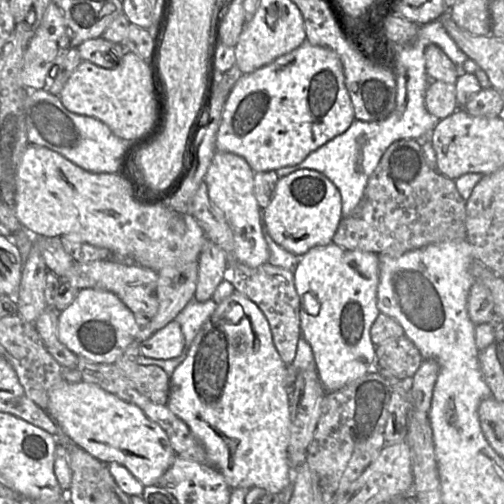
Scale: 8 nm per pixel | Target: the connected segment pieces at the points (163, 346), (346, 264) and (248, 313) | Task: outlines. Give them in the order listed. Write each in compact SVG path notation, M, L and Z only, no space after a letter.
M173 320L153 333L140 346L142 356L169 360L177 358L184 349L184 335L180 324Z
M334 243L316 246L300 257L292 270L300 298L302 337L313 351L316 371L325 391L338 391L367 374L375 365L370 328L379 315L377 286L379 256L348 250Z
M234 293L218 304L216 311L204 323L193 340L185 360L170 377L168 408L184 421L193 435L204 446L210 464L224 477L231 490L237 488L262 488L272 494L280 494L291 483L291 469L288 463L288 448L291 436L290 392L293 384L293 368L280 357L272 338L269 322L260 308L243 294Z

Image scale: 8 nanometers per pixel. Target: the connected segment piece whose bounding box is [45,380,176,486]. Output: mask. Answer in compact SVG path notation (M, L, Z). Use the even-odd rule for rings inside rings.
M62 380L51 389L45 411L77 446L104 463L119 463L144 486L157 485L176 457L166 432L157 423L150 420L136 405L121 400L96 384L83 380L76 383Z

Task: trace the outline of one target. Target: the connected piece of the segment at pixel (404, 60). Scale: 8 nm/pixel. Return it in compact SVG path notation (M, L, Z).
M440 21L419 25L416 39L409 45L397 45L391 41L390 45L395 53L393 67L397 90L396 105L392 113L384 120L374 122L355 119L344 133L310 153L300 164L276 170L279 179L300 169L315 170L325 175L339 190L342 218L348 216L360 202L368 178L393 142L401 139L416 140L426 133L431 133L440 121L432 116L425 106L425 93L431 82L426 71L425 51L427 47L429 45L438 46L456 65L458 77L466 73L460 66L468 59L468 56L449 36Z

